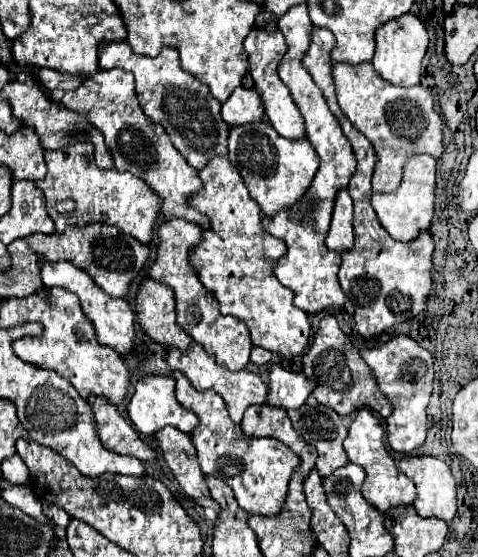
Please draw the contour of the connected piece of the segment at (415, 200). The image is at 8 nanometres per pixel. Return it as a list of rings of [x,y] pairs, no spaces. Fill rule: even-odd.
[[[415,155],[407,161],[403,181],[393,193],[375,193],[371,197],[371,205],[381,221],[381,225],[389,231],[395,241],[411,241],[417,239],[421,231],[431,227],[433,207],[435,207],[435,159],[429,155]]]

